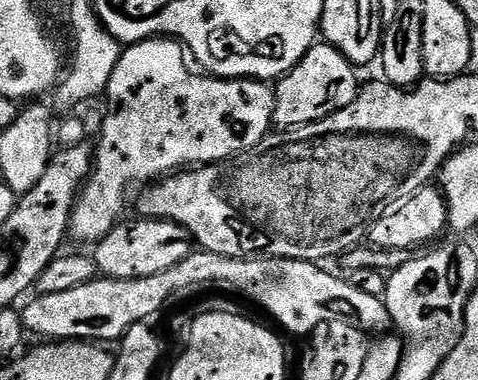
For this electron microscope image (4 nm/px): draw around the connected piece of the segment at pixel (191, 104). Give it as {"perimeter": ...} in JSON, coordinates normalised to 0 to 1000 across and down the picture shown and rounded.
{"perimeter":[[[318,97],[314,108],[291,108],[255,132],[220,242],[224,300],[215,308],[207,382],[203,371],[197,384],[199,421],[190,461],[149,558],[144,613],[151,626],[205,639],[259,579],[266,508],[280,511],[293,492],[314,489],[385,439],[446,434],[523,403],[569,347],[575,237],[561,216],[515,208],[477,213],[416,187],[400,192],[389,158],[385,121],[347,97]]]}

